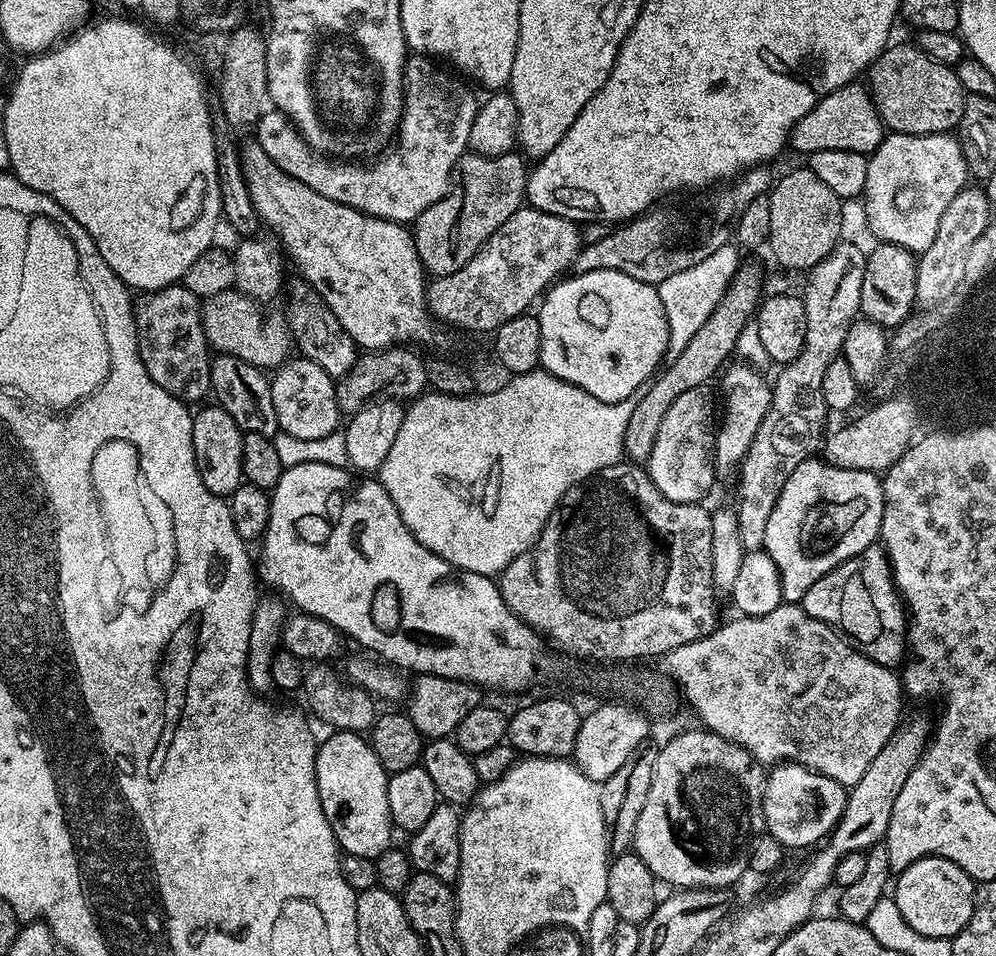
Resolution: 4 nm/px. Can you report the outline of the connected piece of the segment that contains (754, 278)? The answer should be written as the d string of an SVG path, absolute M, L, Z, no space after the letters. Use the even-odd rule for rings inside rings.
M741 263L722 302L718 302L718 306L714 308L714 314L710 314L710 318L706 318L706 323L698 330L698 334L694 334L694 338L690 338L686 350L682 350L682 354L678 354L671 361L672 365L669 363L651 381L650 386L643 389L639 395L638 406L634 406L634 411L630 414L630 422L626 422L624 456L631 463L647 465L650 454L654 450L654 442L658 438L658 426L662 426L662 418L666 418L666 410L670 410L672 403L682 394L686 394L686 390L704 388L707 380L712 375L715 377L729 363L728 355L735 350L744 326L753 321L756 310L760 306L762 299L760 291L763 288L763 270L756 264Z

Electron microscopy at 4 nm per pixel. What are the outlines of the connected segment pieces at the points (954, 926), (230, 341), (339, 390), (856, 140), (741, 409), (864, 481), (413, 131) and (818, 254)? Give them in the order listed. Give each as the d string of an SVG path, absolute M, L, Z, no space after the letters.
M927 856L918 862L914 862L904 872L899 873L895 877L894 888L895 884L896 893L894 893L894 899L898 910L902 912L902 918L914 930L918 930L918 934L926 934L930 938L946 940L956 936L970 922L972 911L974 910L974 902L976 901L977 885L972 877L966 874L966 870L954 866L954 862L950 862L941 856Z
M235 287L205 299L200 313L209 349L216 354L242 358L261 370L275 370L288 363L294 352L294 341L285 313L268 312L264 316L260 308L263 307L257 301Z
M397 346L361 355L348 375L336 385L336 397L340 403L341 413L353 414L373 401L411 402L417 396L423 396L429 387L428 365L412 352L415 351L411 347Z
M853 82L826 94L816 103L814 110L802 118L788 135L788 144L796 152L811 154L818 150L850 150L871 154L885 138L886 129L874 106L872 96L863 83Z
M735 362L729 363L723 369L719 380L720 388L724 391L724 408L722 404L723 416L716 430L716 449L712 455L712 465L722 481L730 478L732 480L737 475L751 443L754 442L759 424L771 406L773 385L768 380L764 381L763 374L755 372L750 365Z
M824 458L802 461L782 486L766 525L763 546L780 576L784 600L800 604L818 578L873 547L880 535L883 513L884 486L877 473L840 468Z
M409 55L406 65L406 103L404 114L400 117L398 139L387 151L375 157L376 164L345 162L343 159L329 158L325 153L316 151L304 141L304 135L296 129L291 118L279 110L267 113L268 136L259 137L262 150L266 150L266 158L270 158L270 162L274 162L278 170L286 170L290 178L306 182L310 190L318 190L318 194L334 198L334 202L342 202L368 216L392 220L395 224L411 225L426 209L434 206L434 202L438 202L448 193L454 166L458 158L462 158L465 152L469 151L470 126L474 126L478 107L478 99L476 100L475 94L463 84L465 81L459 75L451 76L450 73L443 72L438 65L440 64L433 62L426 55Z
M800 166L793 172L788 172L784 177L777 179L767 193L770 202L770 234L768 235L767 251L772 251L772 256L784 268L792 272L807 273L818 266L831 252L836 244L842 240L840 231L844 228L844 208L841 198L829 190L806 166Z

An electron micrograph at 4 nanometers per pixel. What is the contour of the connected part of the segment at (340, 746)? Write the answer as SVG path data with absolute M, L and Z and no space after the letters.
M333 731L319 741L316 750L316 789L322 814L334 830L334 838L347 854L362 854L375 860L393 847L394 825L386 798L389 773L378 762L371 743L359 732Z

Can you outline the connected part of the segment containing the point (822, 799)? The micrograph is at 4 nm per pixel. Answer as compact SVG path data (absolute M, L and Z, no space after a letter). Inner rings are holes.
M781 762L767 773L764 782L763 827L767 835L778 838L785 849L811 849L836 827L847 801L845 785L826 778L820 772L803 768L801 764Z

